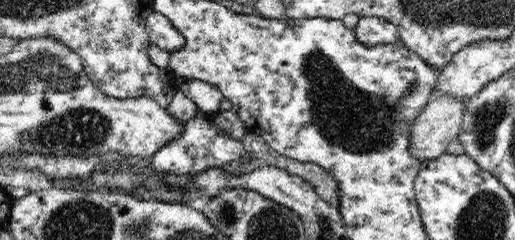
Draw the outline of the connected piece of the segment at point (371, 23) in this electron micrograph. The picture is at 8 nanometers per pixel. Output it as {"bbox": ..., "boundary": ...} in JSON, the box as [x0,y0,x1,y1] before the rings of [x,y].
{"bbox":[355,16,401,46],"boundary":[[[363,16],[359,19],[355,31],[360,43],[367,43],[367,46],[401,43],[396,26],[385,18]]]}

